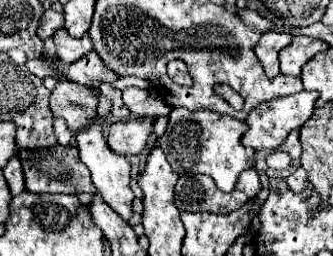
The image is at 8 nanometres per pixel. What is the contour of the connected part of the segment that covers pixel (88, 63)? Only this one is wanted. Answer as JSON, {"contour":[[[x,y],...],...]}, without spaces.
{"contour":[[[91,51],[89,55],[85,55],[81,61],[73,63],[73,65],[61,65],[61,61],[57,59],[55,61],[55,69],[67,73],[67,77],[75,83],[81,83],[81,85],[99,85],[101,81],[117,81],[119,75],[113,73],[105,63],[103,59]]]}

